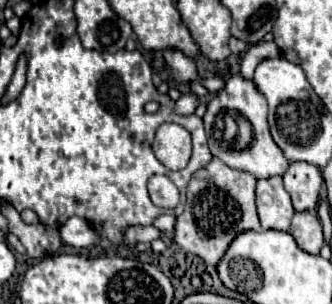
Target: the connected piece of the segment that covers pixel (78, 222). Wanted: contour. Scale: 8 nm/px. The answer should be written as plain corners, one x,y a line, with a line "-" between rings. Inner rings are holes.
71,216
65,224
61,224
61,238
63,244
73,248
89,248
101,242
95,230
89,228
88,223
79,216

